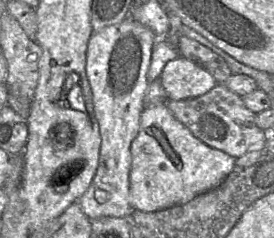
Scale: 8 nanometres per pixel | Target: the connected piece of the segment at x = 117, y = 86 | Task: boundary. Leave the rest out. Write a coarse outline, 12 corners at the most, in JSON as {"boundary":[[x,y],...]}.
{"boundary":[[130,16],[93,32],[98,167],[78,203],[126,217],[130,146],[158,39]]}

